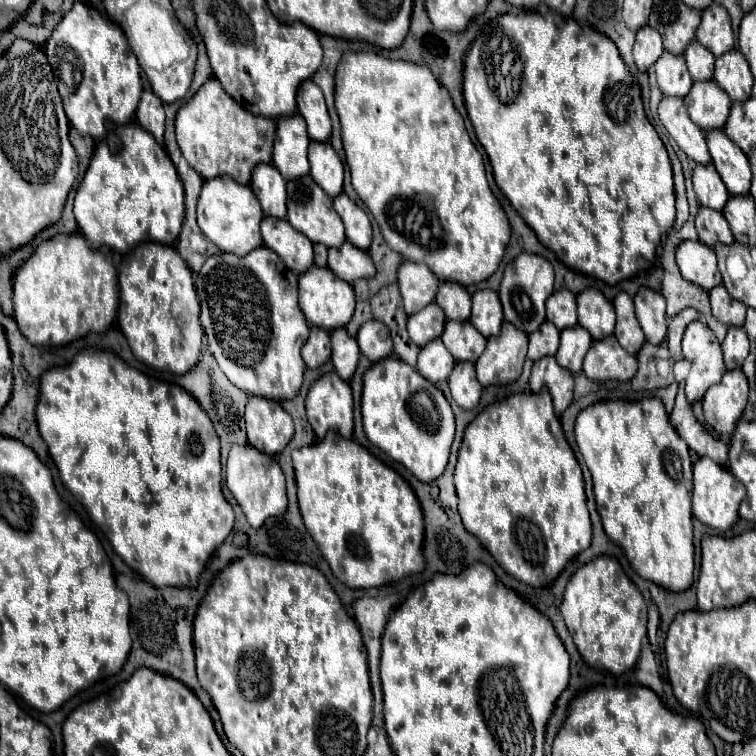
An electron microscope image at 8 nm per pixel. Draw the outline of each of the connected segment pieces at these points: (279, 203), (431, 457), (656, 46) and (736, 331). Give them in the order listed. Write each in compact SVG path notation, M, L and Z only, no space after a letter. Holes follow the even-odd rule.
M258 164L250 182L266 216L286 218L286 180L272 164Z
M384 358L366 370L362 418L368 440L404 464L420 482L434 482L442 476L454 442L454 414L444 394L412 366L398 358ZM420 394L428 394L428 406L418 404Z
M646 26L646 28L640 28L636 32L636 44L634 44L634 62L636 62L636 68L640 72L646 72L664 52L662 48L662 40L658 36L658 32L654 32L654 28Z
M728 328L728 334L722 342L722 352L728 370L742 368L742 362L748 356L748 336L744 328Z

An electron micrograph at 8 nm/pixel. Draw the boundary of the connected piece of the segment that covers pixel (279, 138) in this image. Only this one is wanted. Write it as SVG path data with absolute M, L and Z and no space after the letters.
M300 114L282 116L276 120L276 140L274 140L274 160L272 164L282 172L286 180L310 174L308 164L308 144L310 136L306 132L306 122Z

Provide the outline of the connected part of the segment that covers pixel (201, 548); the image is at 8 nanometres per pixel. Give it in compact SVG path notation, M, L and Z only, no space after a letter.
M82 350L76 354L76 358L62 368L54 368L54 372L46 372L46 380L42 380L42 396L38 400L36 408L36 422L38 430L48 446L50 456L54 458L60 478L66 484L66 488L74 494L76 500L80 500L86 510L90 512L92 520L106 532L110 544L118 552L118 556L140 576L150 580L154 586L176 586L176 588L196 588L200 572L206 568L210 556L216 552L216 548L226 540L226 536L232 530L234 524L234 512L232 506L228 506L224 494L222 494L222 466L220 466L220 448L218 448L218 436L214 436L214 426L210 424L210 418L206 412L202 412L200 404L181 386L169 385L151 378L140 370L128 366L124 360L120 360L112 352L98 352L98 350Z

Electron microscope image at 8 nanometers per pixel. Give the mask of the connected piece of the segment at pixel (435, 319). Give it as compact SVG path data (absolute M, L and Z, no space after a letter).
M428 304L424 310L408 316L408 334L414 344L424 346L434 338L442 336L446 324L446 316L438 304Z

